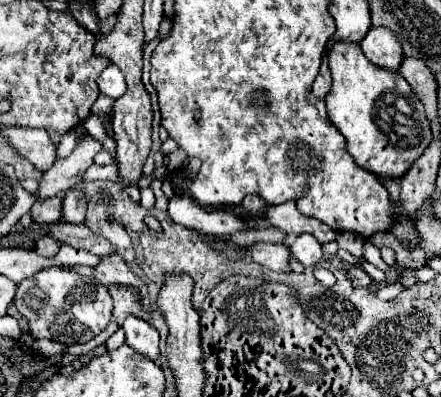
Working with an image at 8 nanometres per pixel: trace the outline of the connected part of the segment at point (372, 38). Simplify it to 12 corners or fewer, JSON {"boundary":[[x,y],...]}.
{"boundary":[[370,28],[360,42],[364,56],[398,70],[402,48],[388,28]]}

